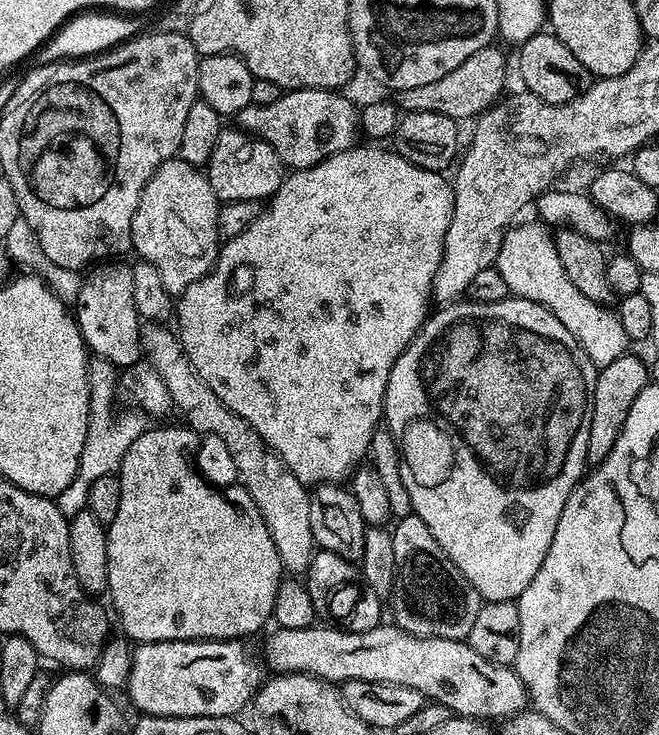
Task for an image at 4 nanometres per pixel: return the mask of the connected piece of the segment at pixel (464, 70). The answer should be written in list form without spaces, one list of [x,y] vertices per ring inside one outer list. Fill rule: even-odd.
[[[489,46],[478,50],[478,54],[470,54],[462,66],[450,70],[438,78],[438,82],[426,82],[426,86],[401,88],[395,93],[394,103],[401,113],[429,112],[430,114],[446,114],[450,119],[463,122],[478,118],[487,112],[493,104],[501,99],[505,91],[504,79],[508,76],[508,60],[504,52],[497,46]],[[501,91],[501,92],[500,92]]]

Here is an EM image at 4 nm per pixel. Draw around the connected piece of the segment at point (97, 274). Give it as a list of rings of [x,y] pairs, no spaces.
[[[106,262],[97,265],[92,270],[94,272],[83,279],[74,303],[74,315],[88,350],[95,357],[109,361],[123,370],[141,361],[143,348],[140,344],[142,322],[137,314],[137,306],[134,302],[133,272],[127,263],[125,265],[120,263],[124,262]]]

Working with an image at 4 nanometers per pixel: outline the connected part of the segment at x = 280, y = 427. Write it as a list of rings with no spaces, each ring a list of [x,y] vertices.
[[[353,146],[314,166],[285,175],[280,189],[270,197],[266,210],[261,211],[259,218],[246,226],[242,234],[227,237],[223,241],[211,272],[180,293],[174,304],[174,324],[186,358],[190,358],[190,366],[198,370],[202,382],[206,382],[206,386],[210,386],[210,390],[214,390],[214,394],[222,398],[227,408],[234,410],[238,418],[250,422],[252,429],[279,456],[280,461],[294,474],[294,478],[298,478],[298,482],[305,486],[347,481],[369,455],[372,435],[382,424],[384,395],[386,382],[390,382],[390,370],[394,370],[394,362],[398,362],[429,315],[432,276],[444,257],[444,239],[452,221],[453,190],[451,183],[447,179],[444,181],[445,177],[441,173],[426,170],[402,158],[394,150],[388,149],[387,152],[384,146],[368,147],[372,148]]]

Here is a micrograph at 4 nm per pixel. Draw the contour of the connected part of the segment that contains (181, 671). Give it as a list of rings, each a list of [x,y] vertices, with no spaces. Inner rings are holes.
[[[155,640],[149,644],[140,642],[135,645],[134,651],[131,653],[132,669],[128,672],[128,683],[126,685],[126,693],[132,699],[132,704],[137,708],[137,713],[146,716],[230,716],[235,717],[236,712],[240,712],[249,707],[252,703],[253,696],[260,691],[262,681],[265,679],[265,669],[262,667],[259,659],[252,660],[252,652],[247,648],[247,643],[235,640]]]

